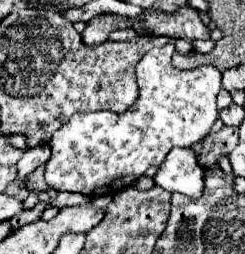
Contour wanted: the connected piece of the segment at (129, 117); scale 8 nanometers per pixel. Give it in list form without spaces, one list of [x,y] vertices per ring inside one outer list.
[[[171,43],[153,47],[137,63],[139,99],[125,113],[75,113],[53,133],[53,155],[43,175],[51,189],[95,197],[101,195],[95,189],[129,187],[147,169],[159,167],[173,147],[191,147],[209,133],[219,117],[215,97],[221,89],[221,73],[213,65],[201,65],[189,71],[175,69],[171,65],[171,53]]]

